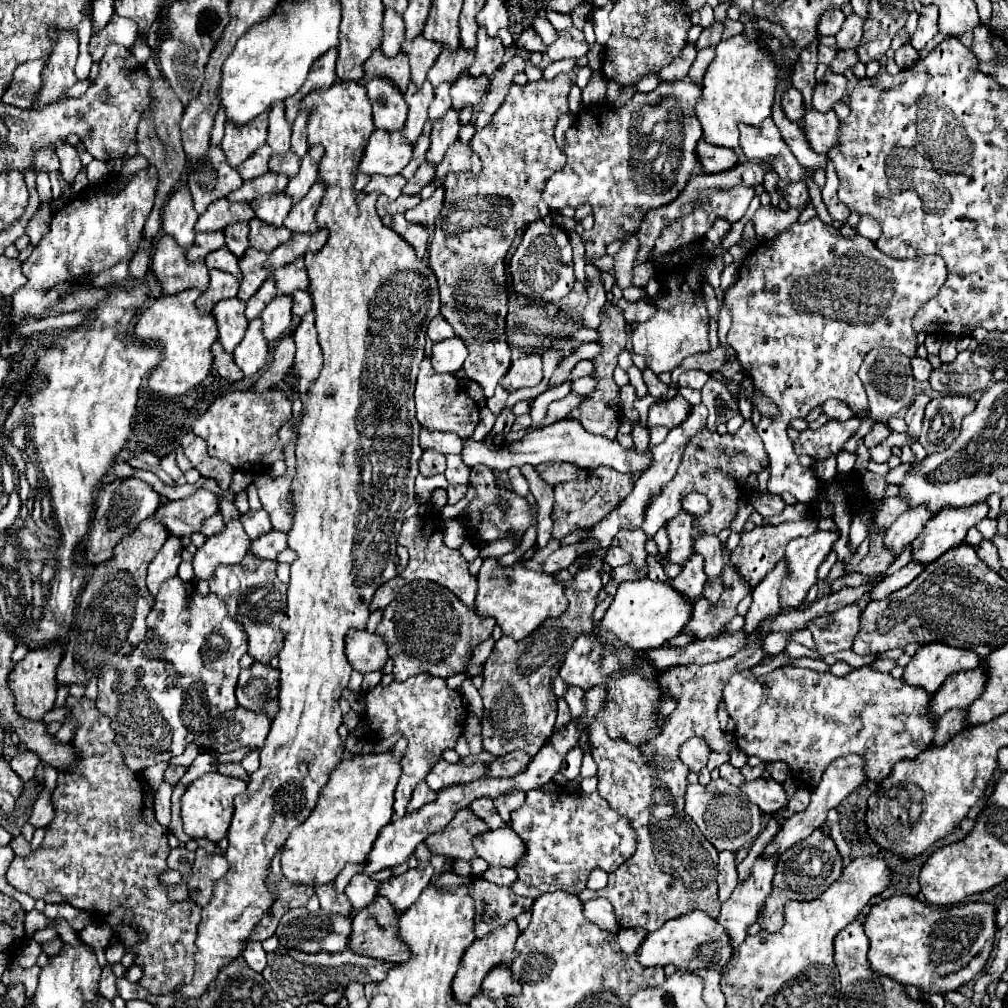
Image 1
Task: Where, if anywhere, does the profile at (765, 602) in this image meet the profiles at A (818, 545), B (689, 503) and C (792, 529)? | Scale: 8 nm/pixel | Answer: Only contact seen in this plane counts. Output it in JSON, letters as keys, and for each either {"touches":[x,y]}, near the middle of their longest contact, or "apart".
{"A":{"touches":[783,581]},"B":"apart","C":{"touches":[768,572]}}

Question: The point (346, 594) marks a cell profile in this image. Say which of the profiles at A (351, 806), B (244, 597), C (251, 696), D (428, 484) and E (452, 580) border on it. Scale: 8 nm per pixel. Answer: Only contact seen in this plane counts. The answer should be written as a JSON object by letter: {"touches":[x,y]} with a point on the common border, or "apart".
{"A":{"touches":[315,805]},"B":{"touches":[282,620]},"C":{"touches":[278,694]},"D":{"touches":[414,484]},"E":{"touches":[377,589]}}

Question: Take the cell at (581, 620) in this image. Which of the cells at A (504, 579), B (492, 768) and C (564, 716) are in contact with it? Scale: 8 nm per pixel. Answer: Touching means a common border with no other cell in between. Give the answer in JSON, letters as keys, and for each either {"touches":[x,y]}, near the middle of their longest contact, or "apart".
{"A":{"touches":[542,622]},"B":{"touches":[516,749]},"C":{"touches":[556,714]}}

